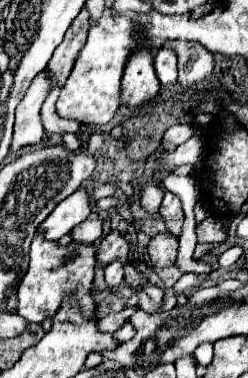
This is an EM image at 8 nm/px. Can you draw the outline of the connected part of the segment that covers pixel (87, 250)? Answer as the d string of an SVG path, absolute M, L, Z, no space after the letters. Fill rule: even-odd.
M39 236L33 238L30 247L29 272L25 274L23 282L17 289L18 309L17 314L23 316L27 322L43 322L47 318L53 318L69 294L77 294L79 308L83 312L85 320L95 318L95 302L89 296L93 274L95 274L95 248L91 244L73 244L73 246L59 246L57 242L47 242ZM71 250L77 250L75 258L65 258Z

